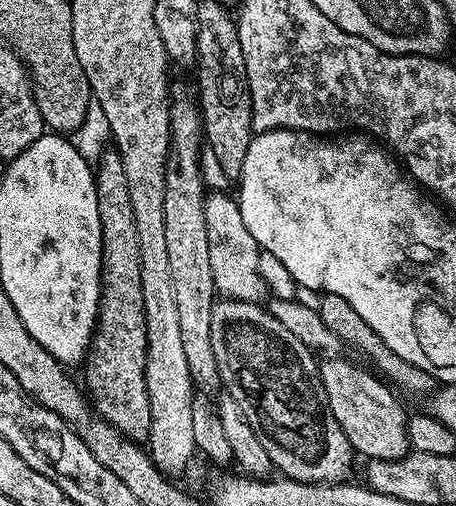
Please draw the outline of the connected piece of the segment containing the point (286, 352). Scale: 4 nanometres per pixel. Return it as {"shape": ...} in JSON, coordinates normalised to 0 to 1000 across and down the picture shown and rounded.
{"shape":[[[520,644],[520,652],[493,652],[493,660],[476,668],[471,688],[471,711],[485,729],[482,753],[502,769],[496,771],[500,785],[520,789],[537,810],[539,826],[561,850],[596,919],[610,921],[618,929],[614,935],[645,953],[754,955],[774,921],[779,891],[721,804],[697,702],[640,656],[625,660],[625,676],[607,676],[607,668],[590,668],[581,652],[555,652],[555,644],[546,644],[546,652],[529,652],[529,644]]]}

